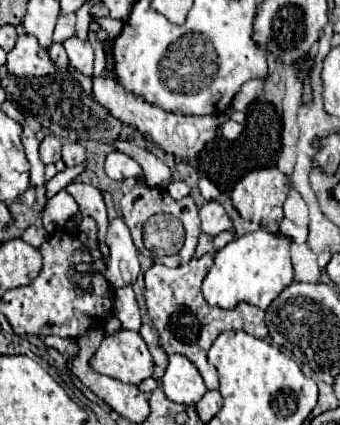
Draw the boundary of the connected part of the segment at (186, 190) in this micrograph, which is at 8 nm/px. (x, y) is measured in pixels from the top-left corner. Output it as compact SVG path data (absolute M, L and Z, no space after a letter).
M170 182L166 190L168 190L168 194L170 194L172 198L176 198L176 200L180 200L180 198L184 198L184 196L190 194L190 186L186 186L184 182Z

